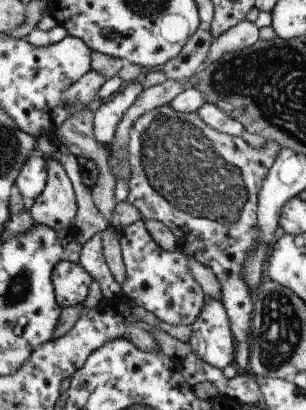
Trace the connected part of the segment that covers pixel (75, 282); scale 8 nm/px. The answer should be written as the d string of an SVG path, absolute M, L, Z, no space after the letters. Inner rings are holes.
M59 262L52 275L57 303L62 308L82 306L89 285L93 283L91 274L78 262Z

